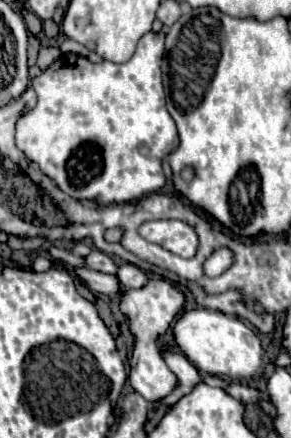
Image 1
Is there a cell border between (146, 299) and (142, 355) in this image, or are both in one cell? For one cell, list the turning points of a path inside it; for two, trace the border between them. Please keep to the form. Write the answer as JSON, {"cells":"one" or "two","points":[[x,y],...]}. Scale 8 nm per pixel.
{"cells":"one","points":[[145,326]]}

